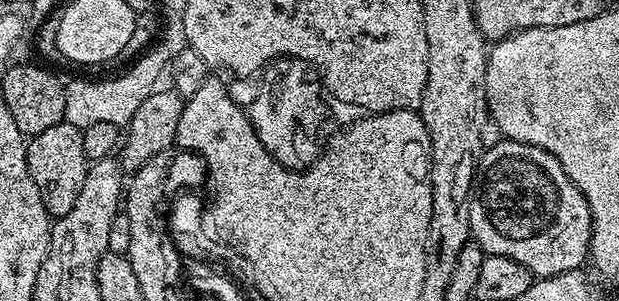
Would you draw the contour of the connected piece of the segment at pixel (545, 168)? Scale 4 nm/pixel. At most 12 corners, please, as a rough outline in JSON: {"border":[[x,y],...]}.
{"border":[[504,137],[471,239],[540,279],[580,270],[591,210],[561,161]]}

